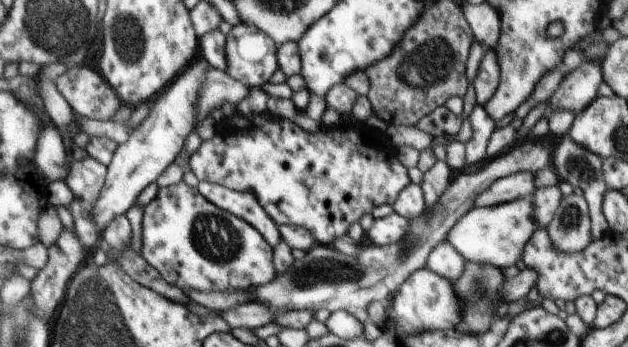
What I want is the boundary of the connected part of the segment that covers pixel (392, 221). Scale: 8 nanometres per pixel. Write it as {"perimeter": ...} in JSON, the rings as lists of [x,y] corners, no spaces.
{"perimeter":[[[393,212],[383,218],[376,218],[372,227],[365,233],[365,243],[385,246],[400,241],[409,230],[410,221]]]}

